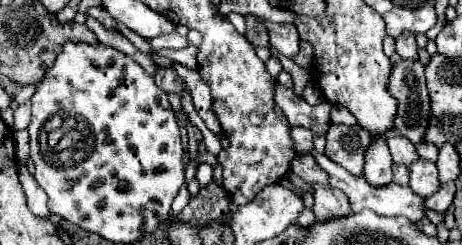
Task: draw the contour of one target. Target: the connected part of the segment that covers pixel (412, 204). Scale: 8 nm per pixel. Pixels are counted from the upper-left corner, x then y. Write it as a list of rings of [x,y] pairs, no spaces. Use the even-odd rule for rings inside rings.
[[[313,151],[313,155],[315,155],[317,163],[329,173],[331,185],[337,187],[337,189],[341,189],[341,191],[347,195],[347,199],[349,199],[349,203],[351,203],[351,207],[353,207],[353,213],[361,213],[363,209],[371,209],[371,211],[375,211],[377,215],[383,215],[383,217],[399,217],[399,215],[403,215],[403,217],[411,219],[413,223],[425,217],[425,199],[423,199],[421,195],[413,193],[409,187],[401,187],[401,185],[389,183],[387,187],[375,189],[375,187],[371,187],[371,185],[365,181],[365,177],[349,175],[349,171],[345,171],[345,169],[339,167],[337,163],[333,163],[329,157],[319,155],[319,153],[315,153],[315,151]]]

